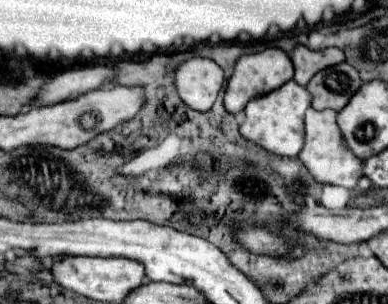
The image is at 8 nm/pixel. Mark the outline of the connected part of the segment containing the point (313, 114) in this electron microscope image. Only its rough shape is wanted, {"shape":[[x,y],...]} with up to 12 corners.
{"shape":[[332,109],[306,111],[298,155],[320,183],[356,189],[364,163]]}

